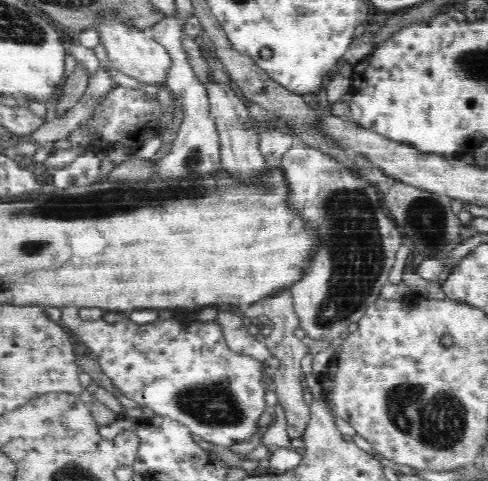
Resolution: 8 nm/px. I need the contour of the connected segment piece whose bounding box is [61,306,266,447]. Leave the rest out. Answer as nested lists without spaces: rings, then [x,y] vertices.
[[[65,306],[61,307],[61,322],[82,340],[88,352],[97,354],[102,371],[119,392],[141,408],[148,407],[156,415],[174,420],[188,428],[190,433],[218,446],[230,447],[258,434],[258,418],[266,411],[263,363],[256,357],[232,351],[218,321],[202,323],[192,320],[186,324],[180,320],[155,320],[138,324],[126,318],[122,322],[109,323],[104,319],[82,320],[78,308]]]

